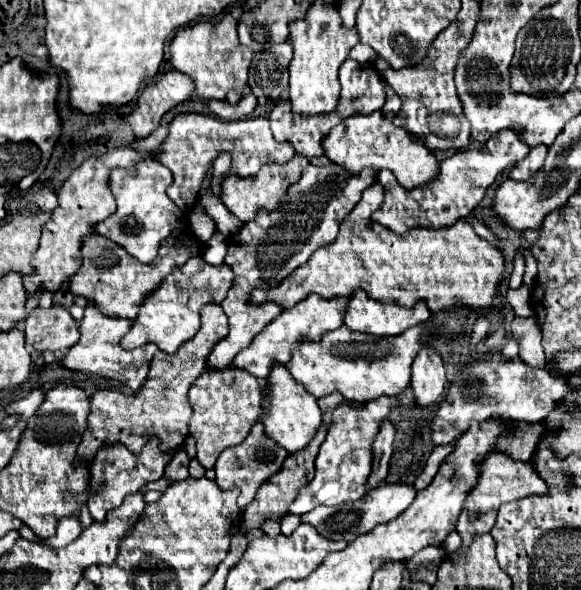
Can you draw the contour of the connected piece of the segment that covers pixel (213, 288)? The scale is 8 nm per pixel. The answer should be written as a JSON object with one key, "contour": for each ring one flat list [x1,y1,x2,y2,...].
{"contour":[[191,257,185,265,175,267,161,287,145,299,131,331,121,339,121,347,137,349,145,343,155,343,165,353,175,353,181,343,189,341,199,331,199,311,209,303,221,303,233,283,233,271,229,265,209,265,201,257]]}

